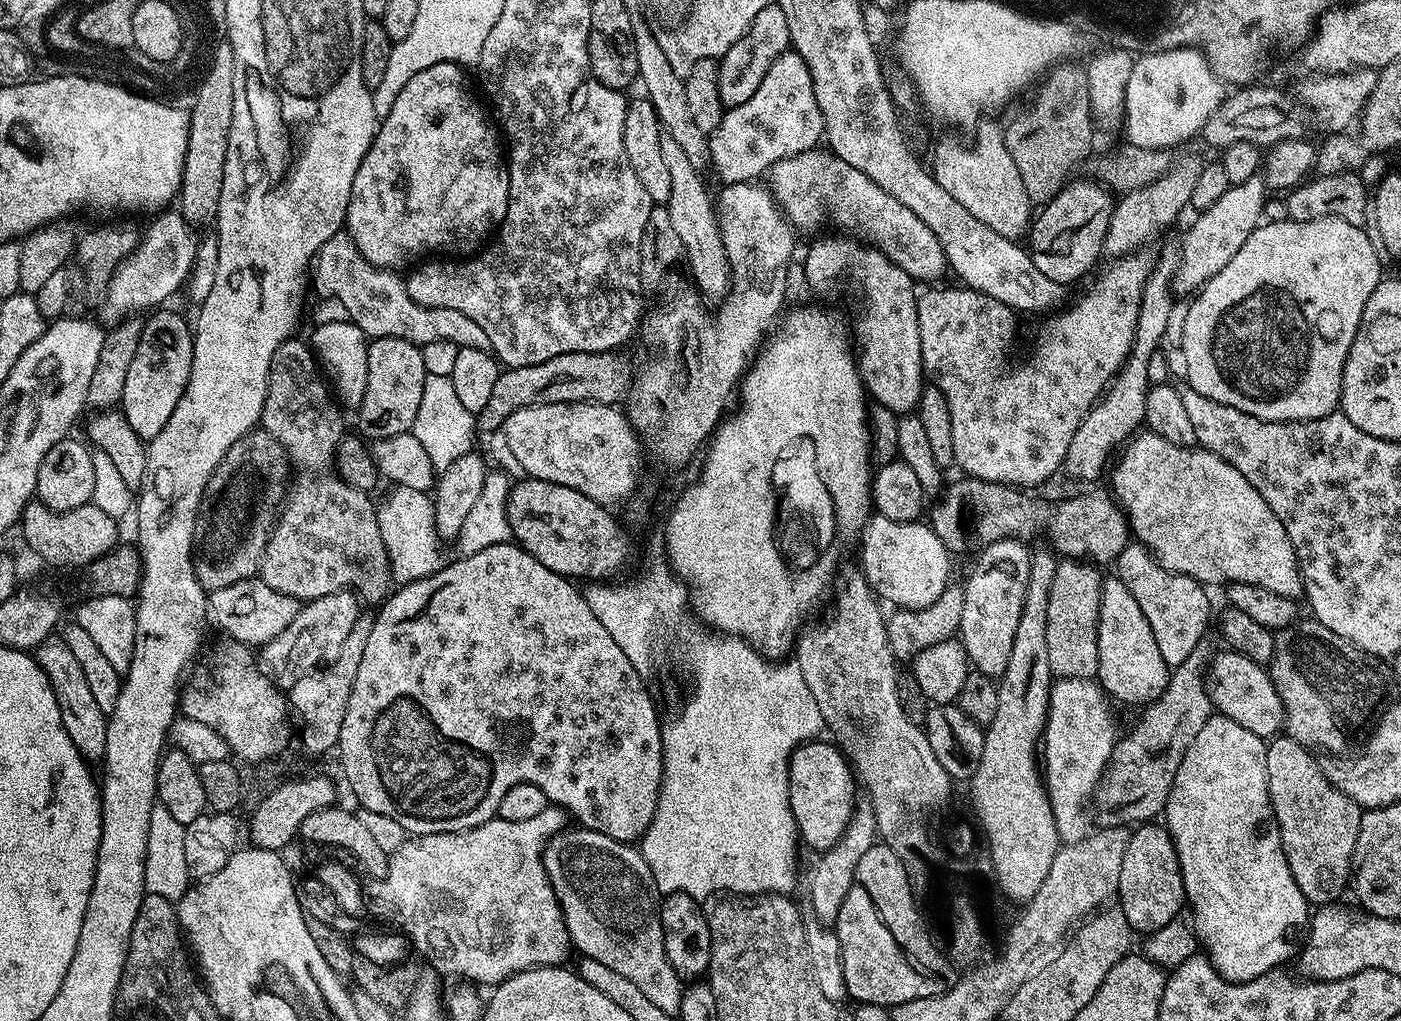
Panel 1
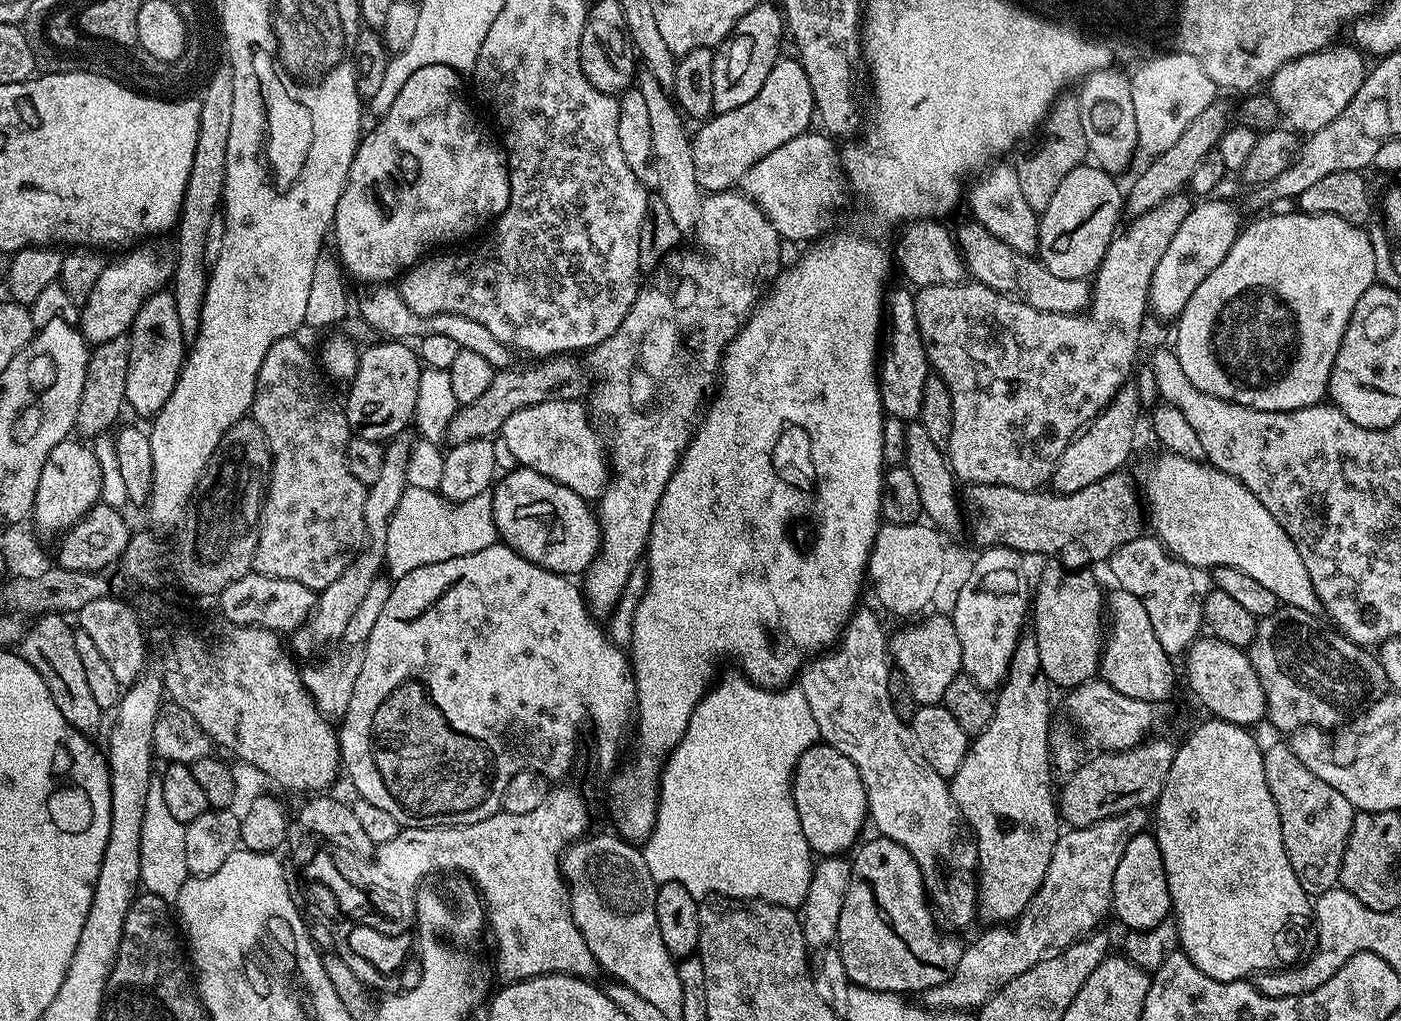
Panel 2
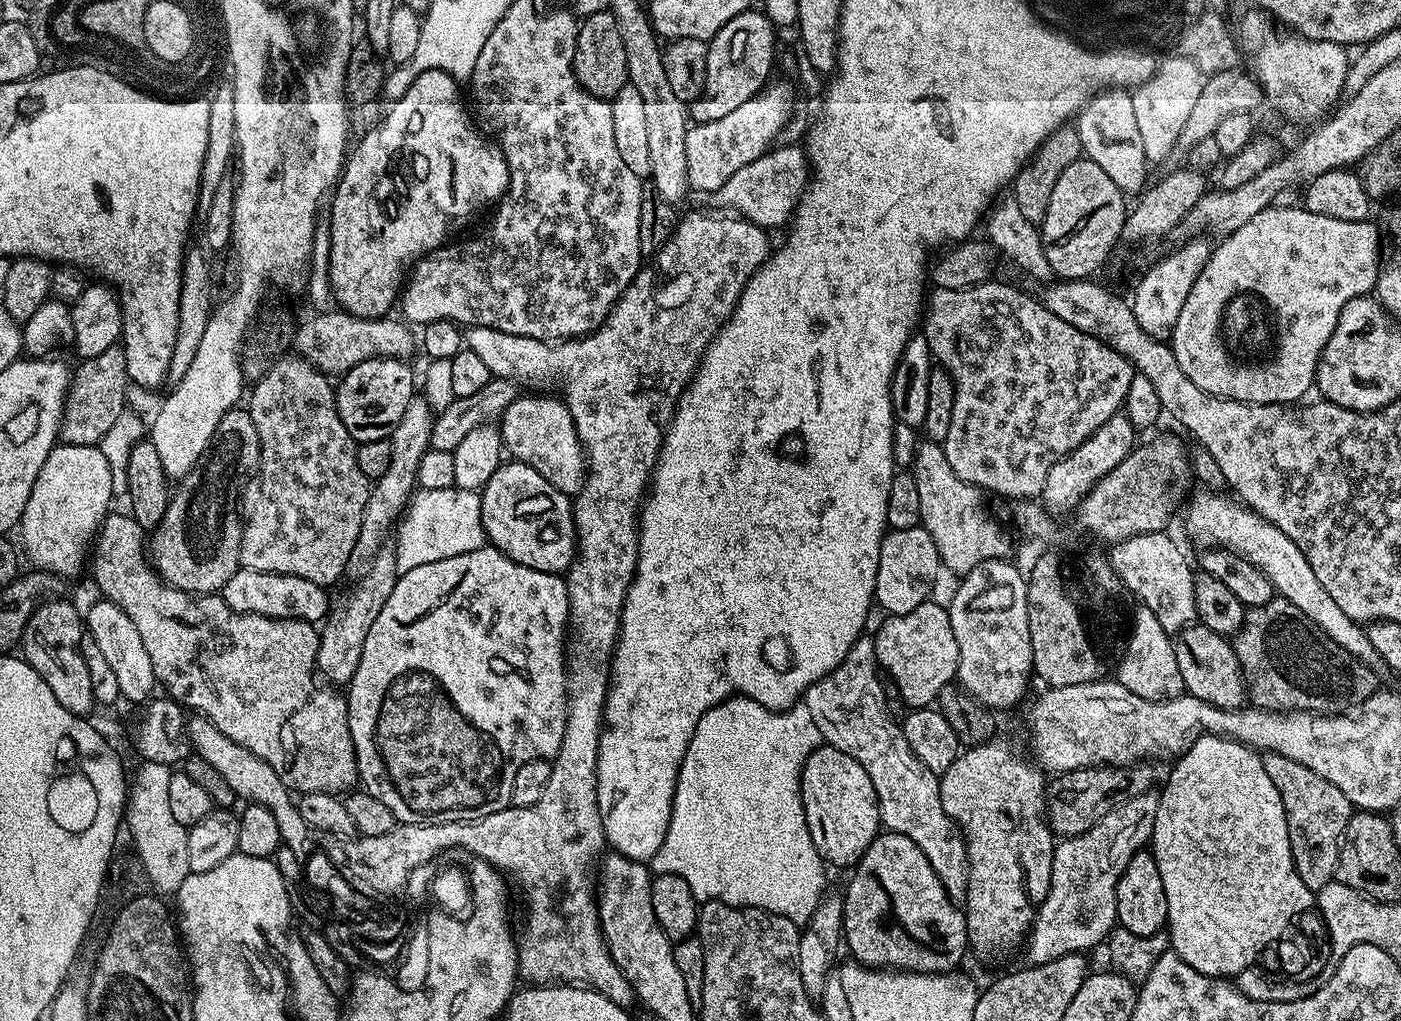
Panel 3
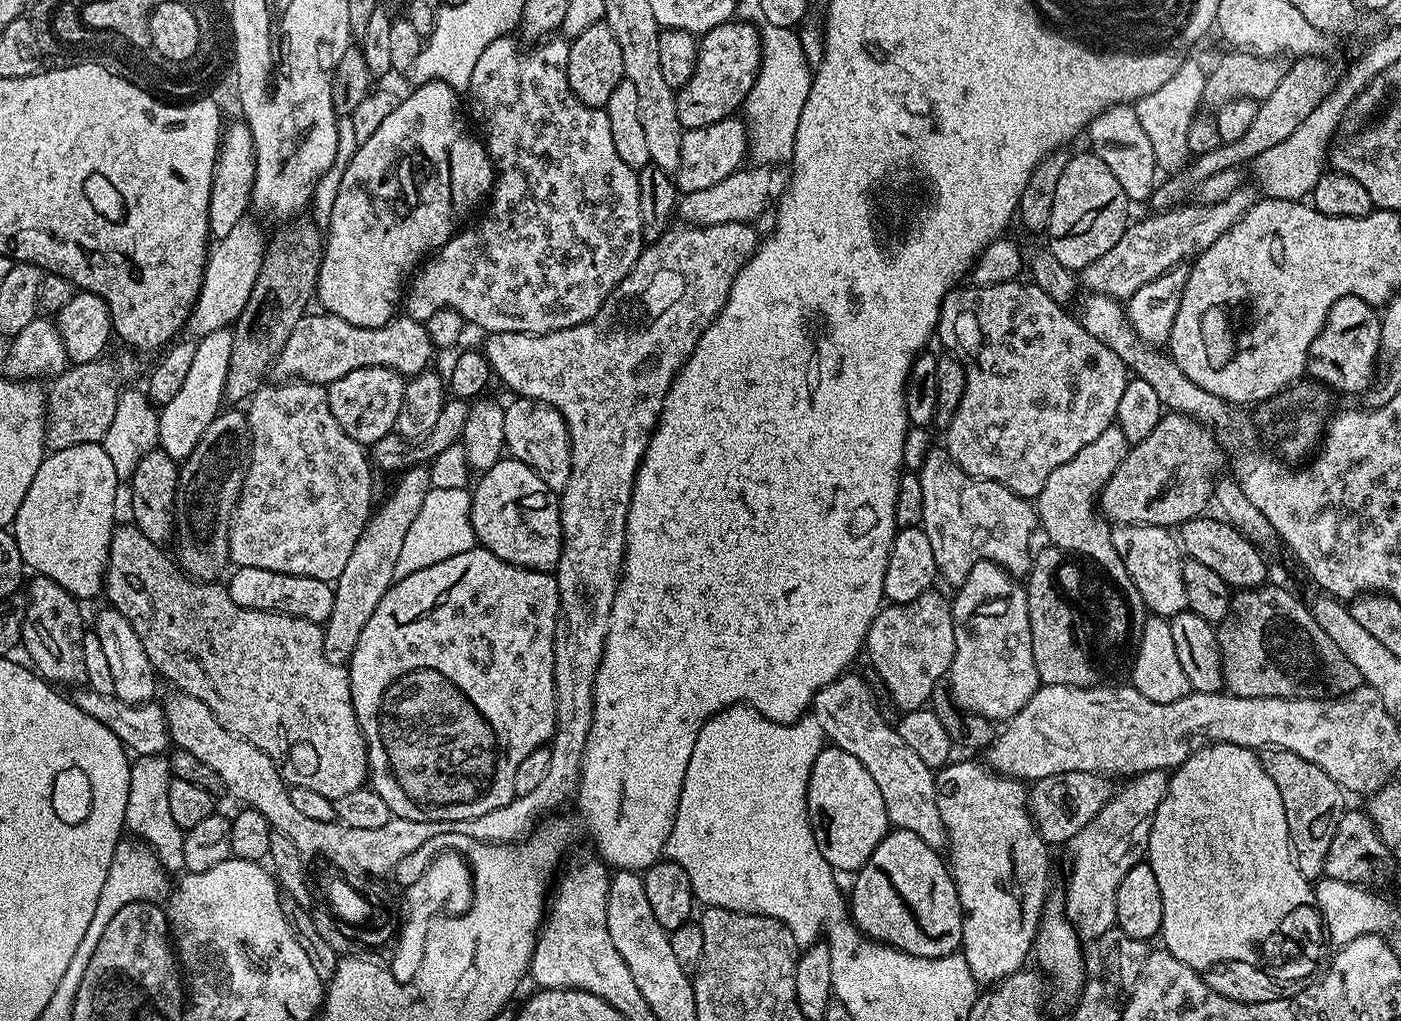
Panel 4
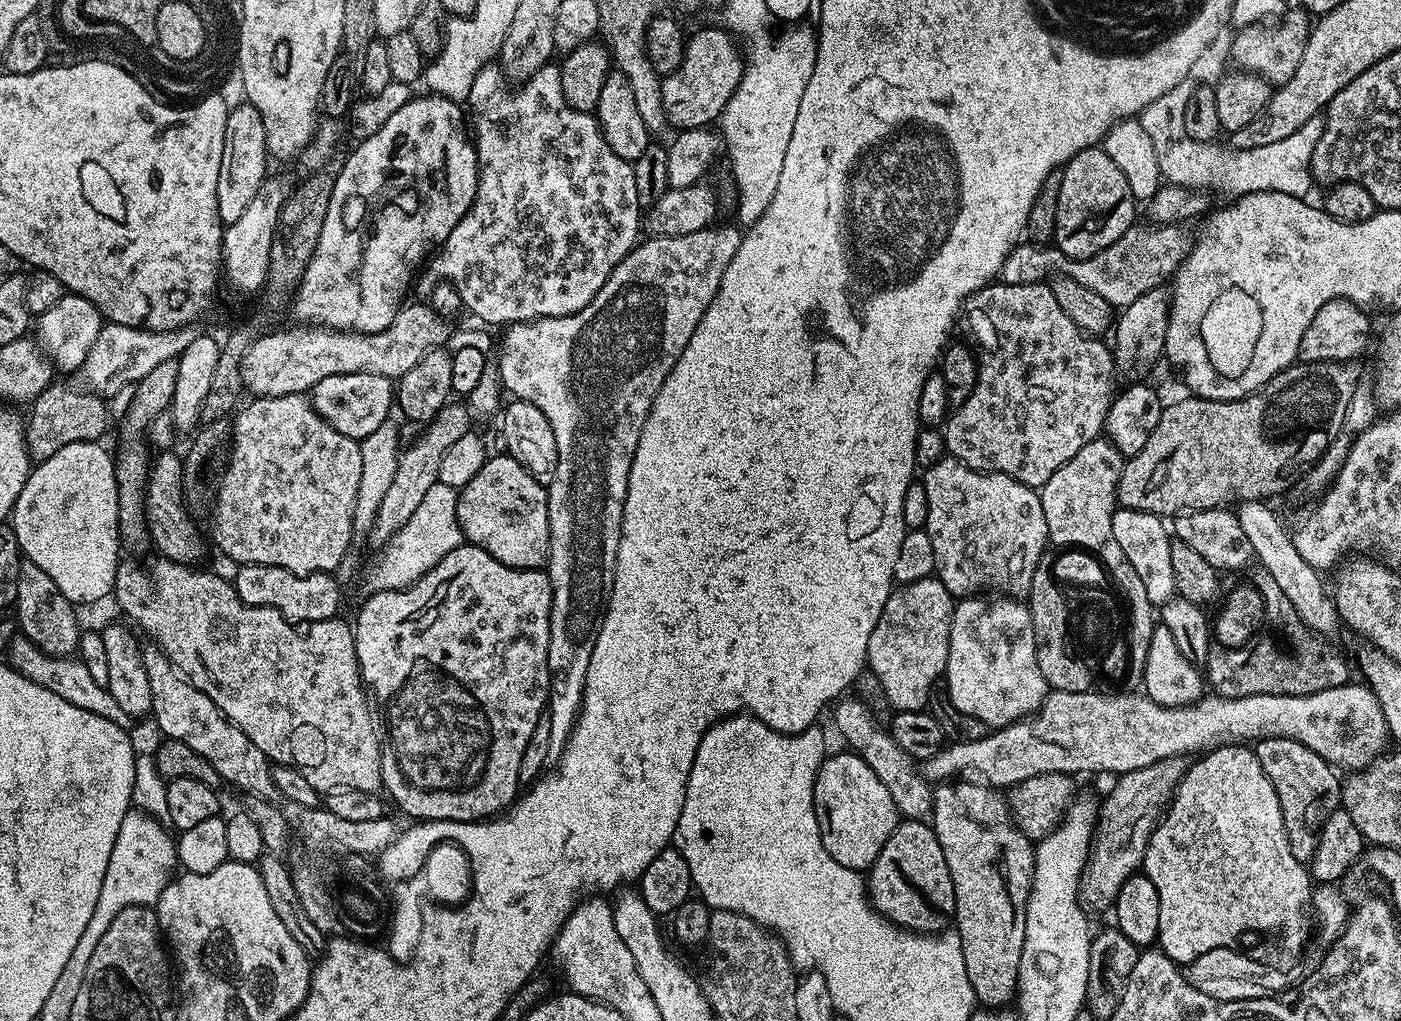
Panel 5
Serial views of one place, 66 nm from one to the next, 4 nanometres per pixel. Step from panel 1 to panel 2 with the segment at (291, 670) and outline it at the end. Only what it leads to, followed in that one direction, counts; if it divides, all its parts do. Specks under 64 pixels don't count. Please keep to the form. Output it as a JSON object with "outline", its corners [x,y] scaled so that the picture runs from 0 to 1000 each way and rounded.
{"outline":[[[286,425],[276,432],[273,452],[273,464],[270,472],[262,475],[261,497],[258,500],[258,505],[261,511],[260,528],[261,530],[256,544],[250,550],[247,558],[236,574],[228,577],[226,586],[226,595],[218,610],[214,612],[211,619],[208,620],[208,638],[212,643],[223,643],[225,639],[231,640],[232,636],[243,627],[248,610],[256,597],[258,586],[261,586],[261,578],[272,563],[275,555],[274,544],[276,543],[276,519],[278,515],[278,507],[281,507],[281,500],[284,500],[284,492],[287,492],[287,484],[293,477],[291,473],[291,450],[294,444],[295,432],[291,431],[291,426]]]}

